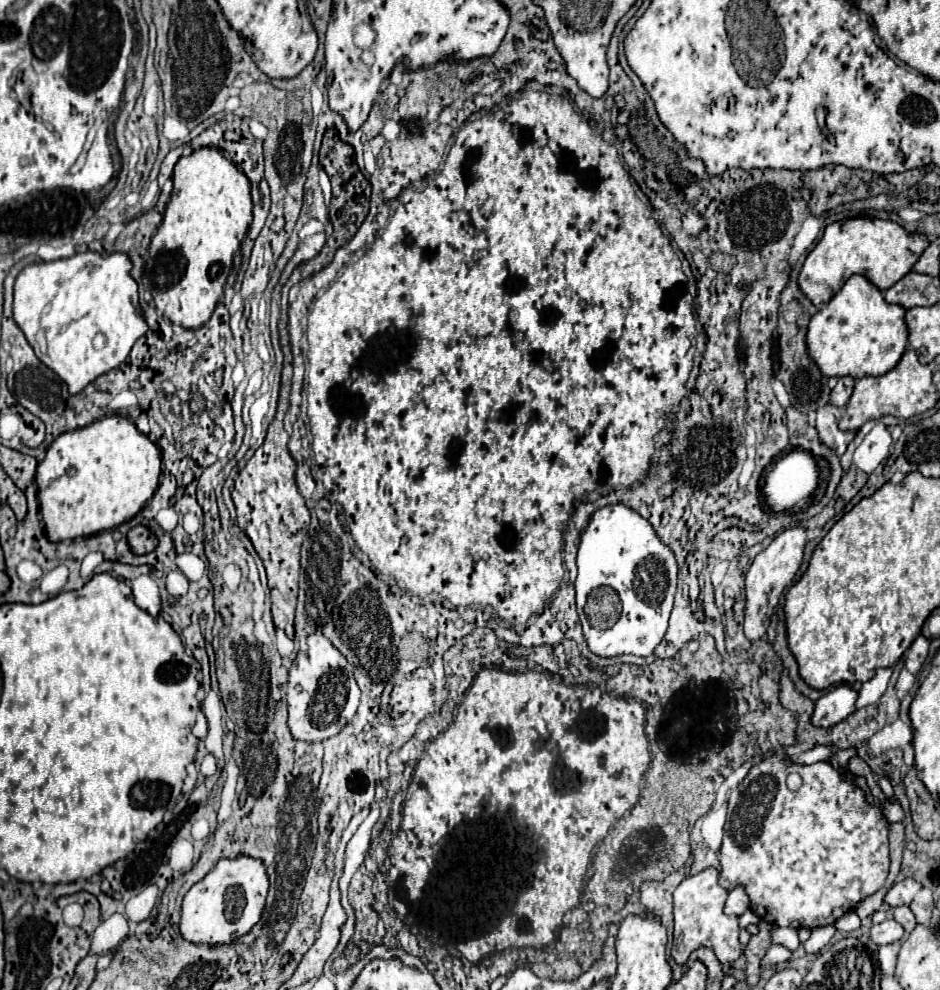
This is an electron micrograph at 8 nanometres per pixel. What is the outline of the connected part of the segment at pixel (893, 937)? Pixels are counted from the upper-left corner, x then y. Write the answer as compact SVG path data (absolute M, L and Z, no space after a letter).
M886 919L878 925L872 925L870 929L870 939L876 945L888 945L888 943L900 941L902 937L904 937L904 929L894 919Z

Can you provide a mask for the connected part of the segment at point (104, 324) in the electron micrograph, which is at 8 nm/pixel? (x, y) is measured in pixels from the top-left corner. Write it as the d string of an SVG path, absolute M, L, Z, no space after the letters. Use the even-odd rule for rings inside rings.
M86 251L66 259L42 261L26 265L14 281L14 321L26 335L36 357L48 365L66 385L72 395L80 393L96 377L116 369L130 353L132 345L148 331L142 315L138 315L138 285L130 277L132 263L124 253L102 257ZM96 335L104 335L104 345L96 345Z

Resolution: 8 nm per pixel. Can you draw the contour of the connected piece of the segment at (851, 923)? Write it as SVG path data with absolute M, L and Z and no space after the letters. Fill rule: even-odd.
M848 911L846 915L842 915L836 923L834 923L836 929L840 931L854 931L860 927L860 917L856 915L856 911Z

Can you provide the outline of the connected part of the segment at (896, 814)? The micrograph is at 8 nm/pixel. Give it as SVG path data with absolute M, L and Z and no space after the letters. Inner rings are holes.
M886 799L884 805L882 805L882 813L886 815L886 819L888 819L890 823L898 823L898 821L904 819L904 811L902 811L902 807L900 807L898 801Z

